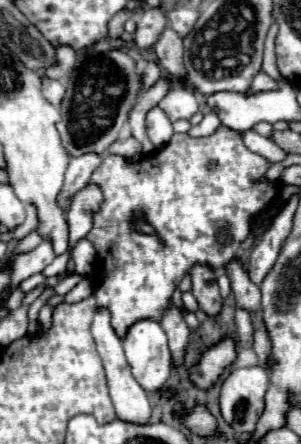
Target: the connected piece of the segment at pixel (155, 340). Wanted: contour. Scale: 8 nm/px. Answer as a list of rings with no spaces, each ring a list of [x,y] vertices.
[[[144,318],[134,322],[122,338],[128,364],[144,390],[160,390],[170,376],[172,354],[160,322]]]

